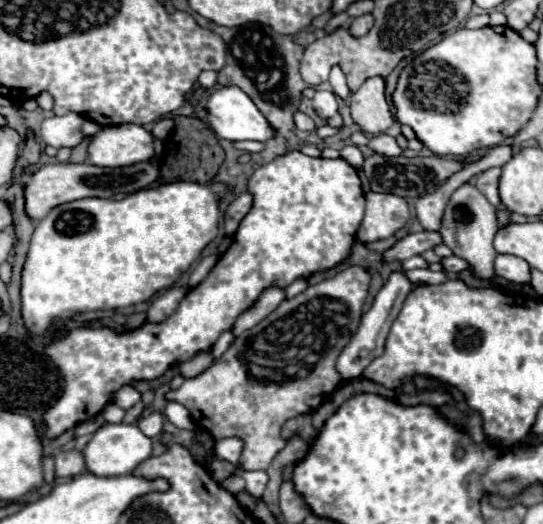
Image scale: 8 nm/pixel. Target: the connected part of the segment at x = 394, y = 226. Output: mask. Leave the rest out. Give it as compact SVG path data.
M366 194L364 220L356 232L360 242L376 242L394 236L402 226L406 226L410 210L404 198L396 194Z

